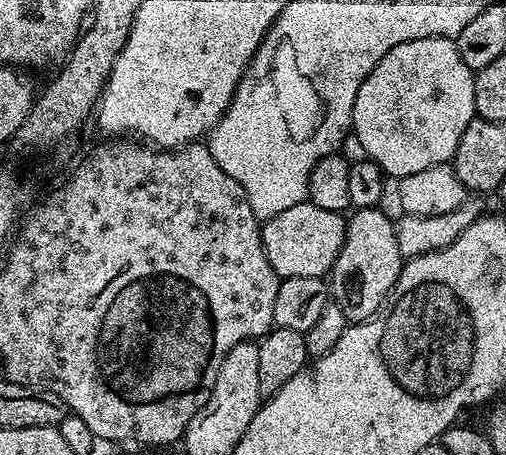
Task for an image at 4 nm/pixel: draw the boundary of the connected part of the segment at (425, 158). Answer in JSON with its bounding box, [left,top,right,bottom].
[349,37,476,180]

